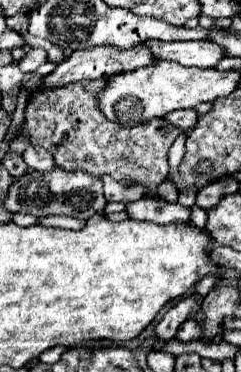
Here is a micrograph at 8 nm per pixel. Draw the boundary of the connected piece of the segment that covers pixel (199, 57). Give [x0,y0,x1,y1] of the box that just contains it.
[145,41,225,67]

